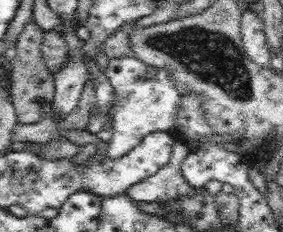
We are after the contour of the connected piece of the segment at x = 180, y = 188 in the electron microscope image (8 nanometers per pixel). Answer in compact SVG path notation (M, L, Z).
M176 138L168 164L154 176L148 176L127 188L126 193L136 202L166 202L192 196L196 189L182 176L181 164L192 150L182 138Z

